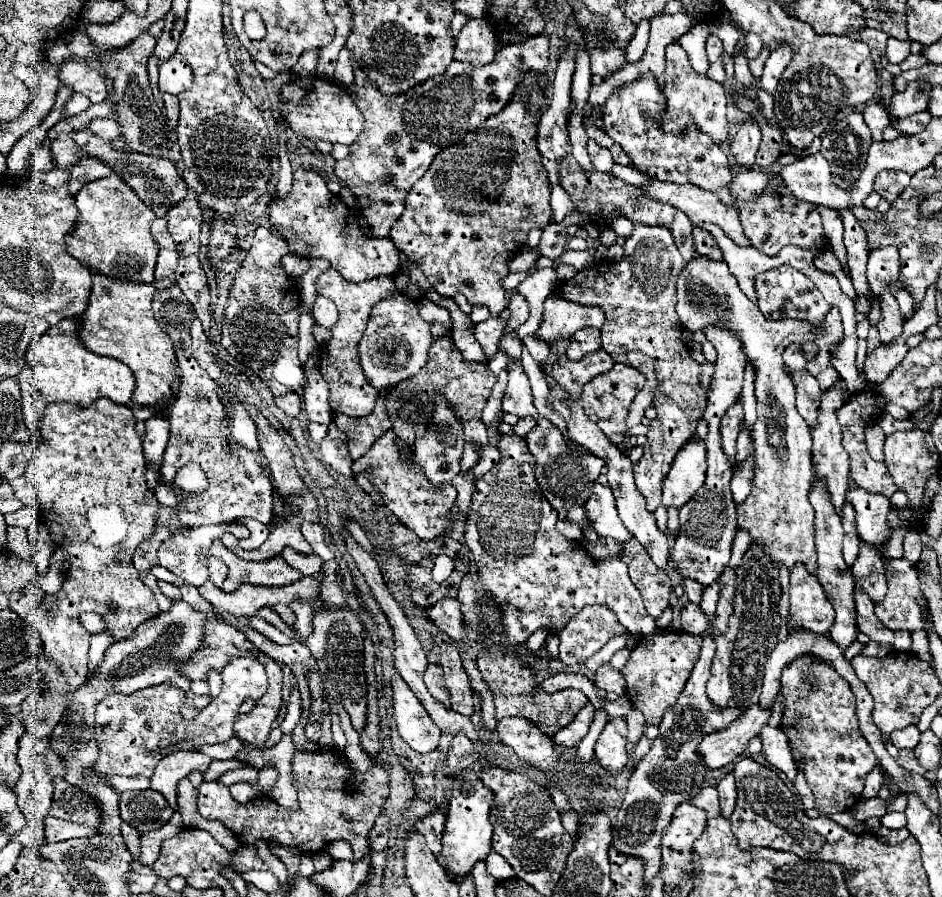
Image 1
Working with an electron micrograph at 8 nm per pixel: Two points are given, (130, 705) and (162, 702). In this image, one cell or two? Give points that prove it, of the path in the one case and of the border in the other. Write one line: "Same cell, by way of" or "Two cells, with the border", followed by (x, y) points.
Same cell, by way of (145, 702)

